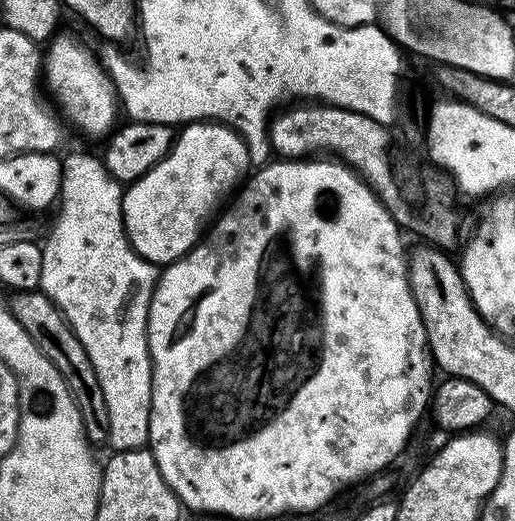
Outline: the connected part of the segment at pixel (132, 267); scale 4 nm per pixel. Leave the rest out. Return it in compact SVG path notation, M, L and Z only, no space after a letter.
M73 152L61 160L61 182L58 195L57 218L53 228L44 239L41 255L43 256L43 267L40 273L40 290L48 295L50 299L61 309L61 313L69 322L69 326L75 331L77 339L83 344L92 367L95 368L95 376L99 379L99 388L103 388L103 400L107 400L107 416L109 417L109 441L108 445L114 451L118 450L140 450L148 443L149 425L151 424L151 392L153 391L153 361L149 359L148 322L150 300L153 298L154 288L157 286L159 268L156 263L149 262L134 252L126 236L125 225L122 220L122 196L124 194L122 185L113 178L104 161L100 157L93 157L83 152Z

